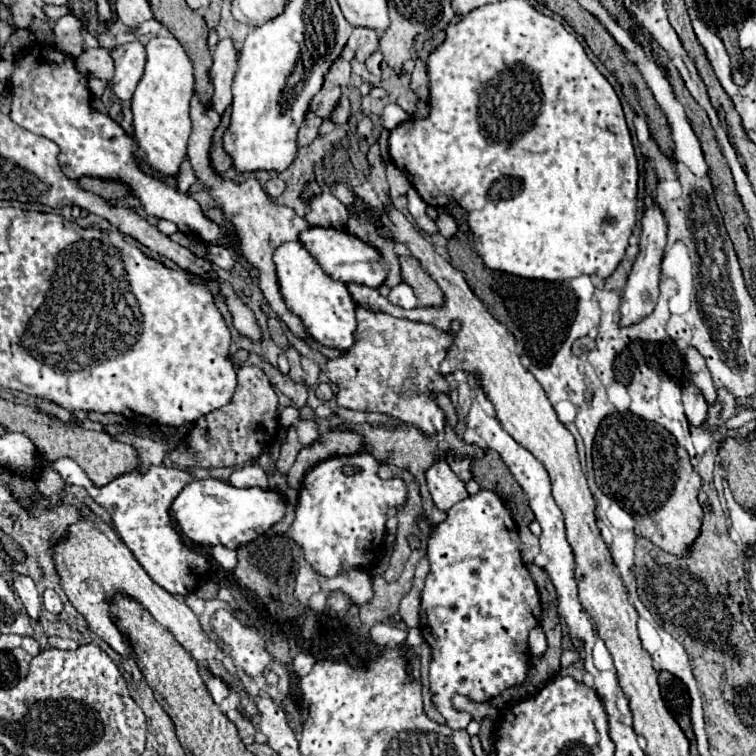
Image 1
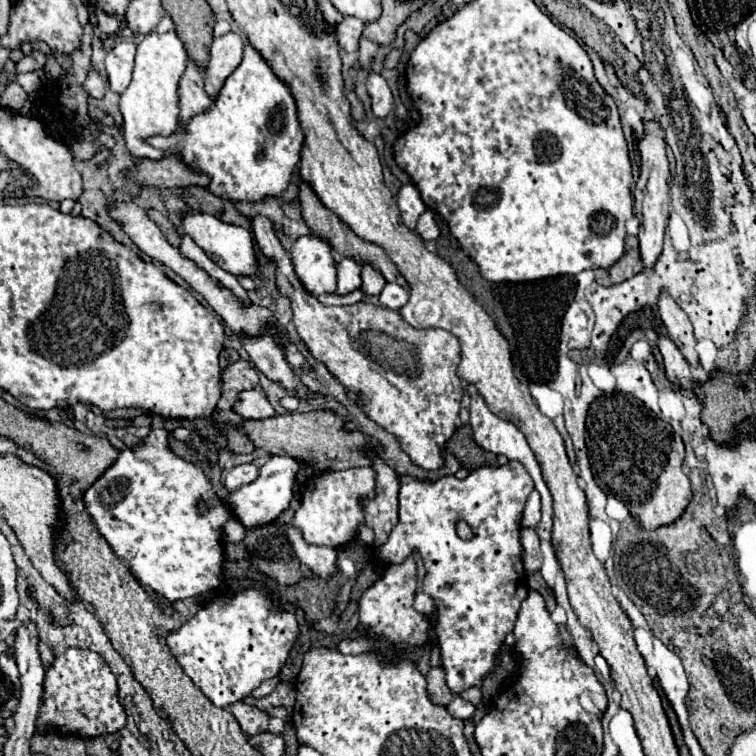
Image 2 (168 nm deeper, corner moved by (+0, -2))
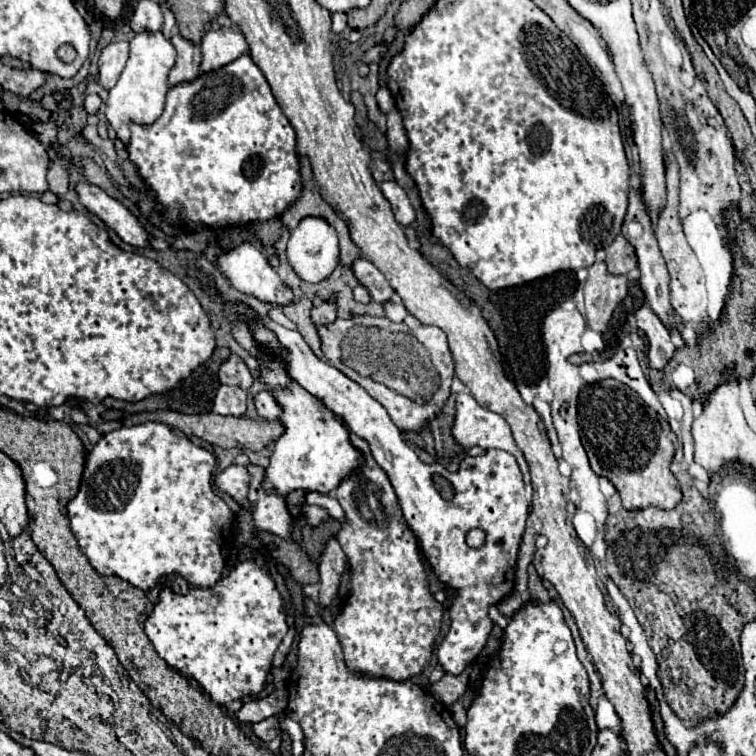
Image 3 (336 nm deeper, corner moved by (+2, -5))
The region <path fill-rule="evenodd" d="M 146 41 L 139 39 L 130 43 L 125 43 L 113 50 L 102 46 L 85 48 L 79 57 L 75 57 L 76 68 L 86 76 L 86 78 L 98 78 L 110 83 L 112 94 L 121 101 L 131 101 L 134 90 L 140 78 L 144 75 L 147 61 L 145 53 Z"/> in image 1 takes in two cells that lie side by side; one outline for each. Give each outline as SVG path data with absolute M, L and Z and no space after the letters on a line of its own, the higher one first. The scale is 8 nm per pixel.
M139 39L112 50L115 74L110 82L112 94L121 101L131 101L147 61L146 41Z
M102 46L85 48L79 57L75 57L76 68L86 78L98 78L111 82L115 74L115 63L112 58L112 50Z

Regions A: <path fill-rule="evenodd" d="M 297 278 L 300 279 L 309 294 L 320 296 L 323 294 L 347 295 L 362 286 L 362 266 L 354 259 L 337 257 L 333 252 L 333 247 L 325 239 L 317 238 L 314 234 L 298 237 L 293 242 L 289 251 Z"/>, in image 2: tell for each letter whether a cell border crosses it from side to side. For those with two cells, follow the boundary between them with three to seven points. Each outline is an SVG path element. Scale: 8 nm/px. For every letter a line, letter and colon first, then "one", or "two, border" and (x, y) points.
A: two, border (338, 257), (336, 260), (335, 292)

